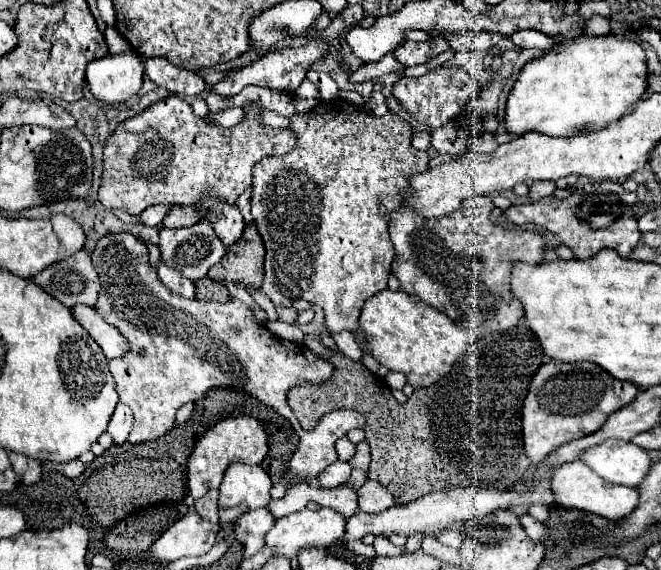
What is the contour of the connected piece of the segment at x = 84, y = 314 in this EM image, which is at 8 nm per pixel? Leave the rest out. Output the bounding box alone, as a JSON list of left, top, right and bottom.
[72,305,126,359]

